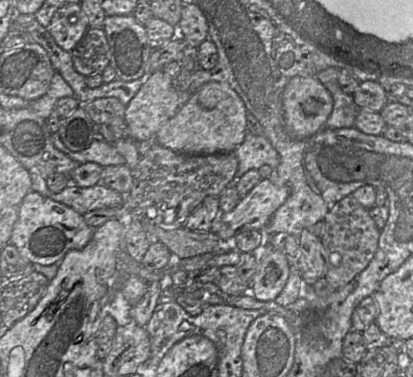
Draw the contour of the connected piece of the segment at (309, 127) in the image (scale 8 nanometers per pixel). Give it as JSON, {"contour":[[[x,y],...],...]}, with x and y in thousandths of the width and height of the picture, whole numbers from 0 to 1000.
{"contour":[[[717,202],[688,233],[683,286],[695,353],[714,369],[746,369],[789,340],[789,321],[804,297],[806,265],[765,202]]]}

